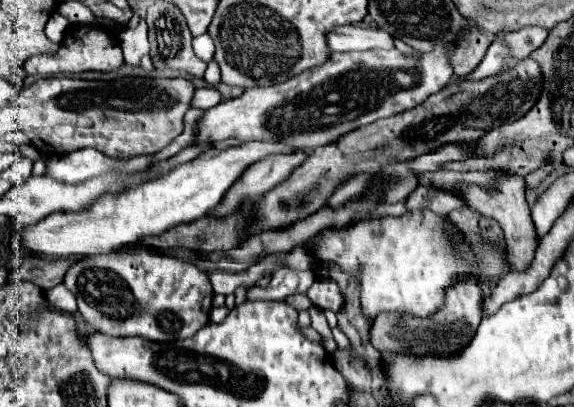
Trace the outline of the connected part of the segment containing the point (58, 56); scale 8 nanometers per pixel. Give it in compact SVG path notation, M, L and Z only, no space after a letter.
M70 26L66 30L66 36L60 44L60 50L50 56L34 56L24 63L27 74L40 74L40 76L54 76L54 74L78 74L86 70L100 70L100 72L112 72L118 70L124 62L122 48L118 40L106 32L102 26Z

